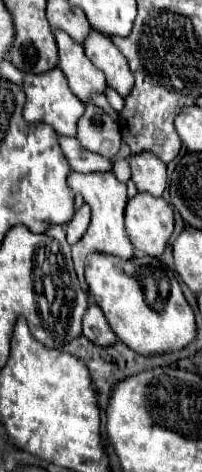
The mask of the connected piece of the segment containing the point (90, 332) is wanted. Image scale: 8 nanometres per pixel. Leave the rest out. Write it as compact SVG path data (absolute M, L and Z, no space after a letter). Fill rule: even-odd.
M90 304L88 306L88 312L84 314L84 322L82 322L82 334L98 344L98 346L108 346L108 344L114 344L118 338L116 334L112 332L112 328L108 326L102 310L96 306L96 304Z

